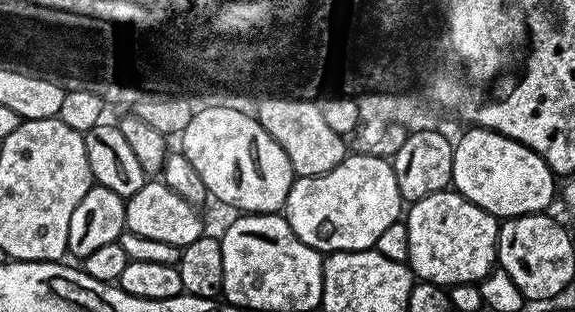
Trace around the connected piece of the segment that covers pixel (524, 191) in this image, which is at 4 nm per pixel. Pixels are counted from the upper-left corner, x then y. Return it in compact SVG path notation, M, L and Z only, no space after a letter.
M473 127L453 148L452 186L479 209L496 215L498 220L520 215L539 215L550 210L553 203L552 169L527 145L486 127Z

